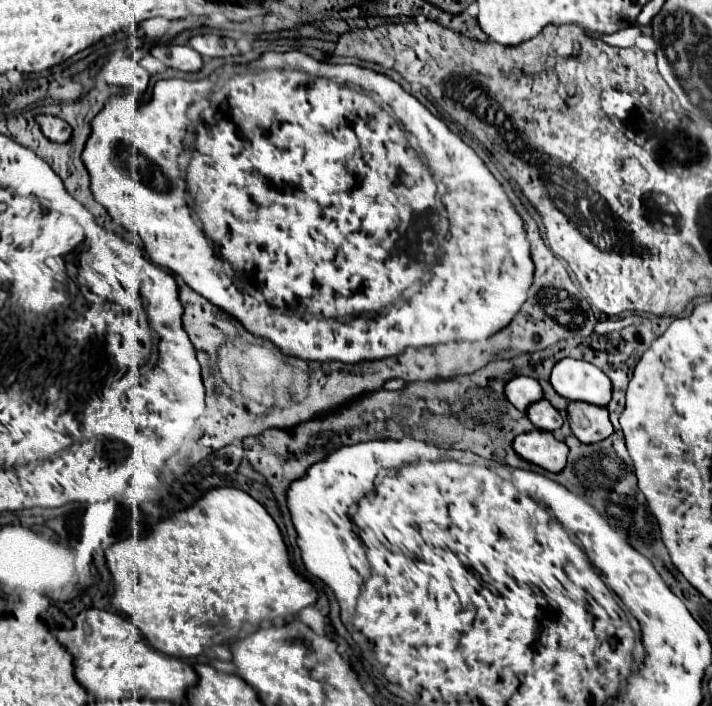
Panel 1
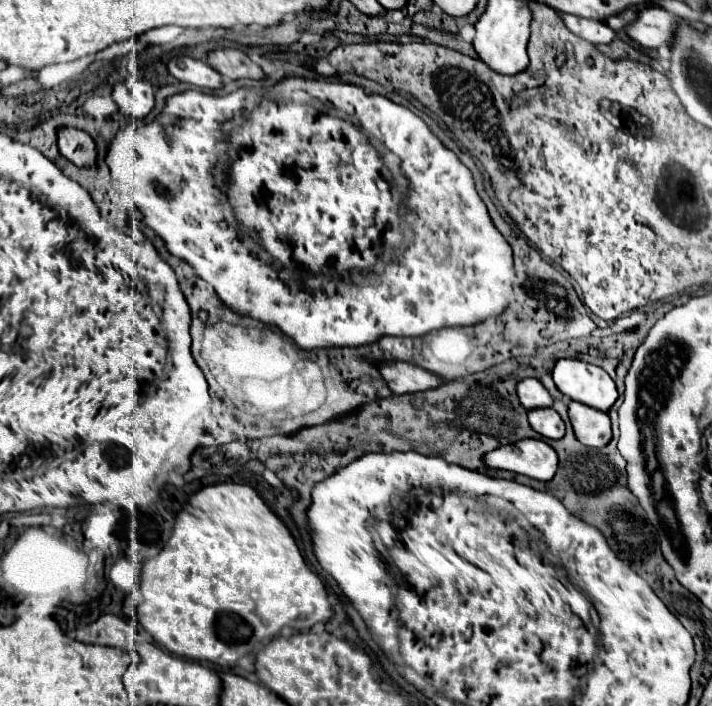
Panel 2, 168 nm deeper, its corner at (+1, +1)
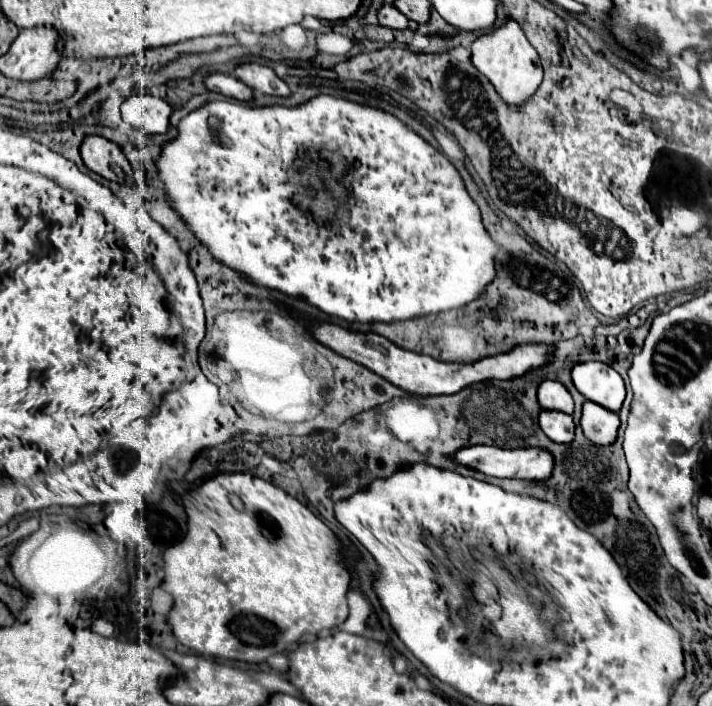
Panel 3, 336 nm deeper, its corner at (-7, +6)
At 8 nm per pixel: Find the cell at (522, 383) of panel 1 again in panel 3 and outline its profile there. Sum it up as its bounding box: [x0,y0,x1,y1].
[538,380,574,414]

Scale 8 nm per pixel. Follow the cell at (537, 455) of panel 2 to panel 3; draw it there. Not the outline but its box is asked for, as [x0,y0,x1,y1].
[452,446,552,480]

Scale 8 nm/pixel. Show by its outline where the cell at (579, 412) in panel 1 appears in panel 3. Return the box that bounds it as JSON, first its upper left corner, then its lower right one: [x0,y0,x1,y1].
[580,400,620,446]

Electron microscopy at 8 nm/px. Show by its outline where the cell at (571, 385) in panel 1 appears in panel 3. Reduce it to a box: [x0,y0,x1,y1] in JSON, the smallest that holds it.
[572,362,626,412]

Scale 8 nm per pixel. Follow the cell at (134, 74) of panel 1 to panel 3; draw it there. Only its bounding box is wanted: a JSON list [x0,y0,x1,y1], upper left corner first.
[120,94,170,134]

